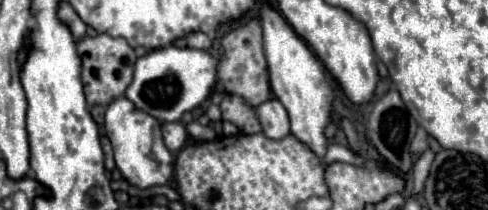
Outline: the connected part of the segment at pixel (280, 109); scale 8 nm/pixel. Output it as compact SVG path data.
M277 98L255 106L255 114L263 126L263 134L273 140L281 140L289 134L289 114Z

